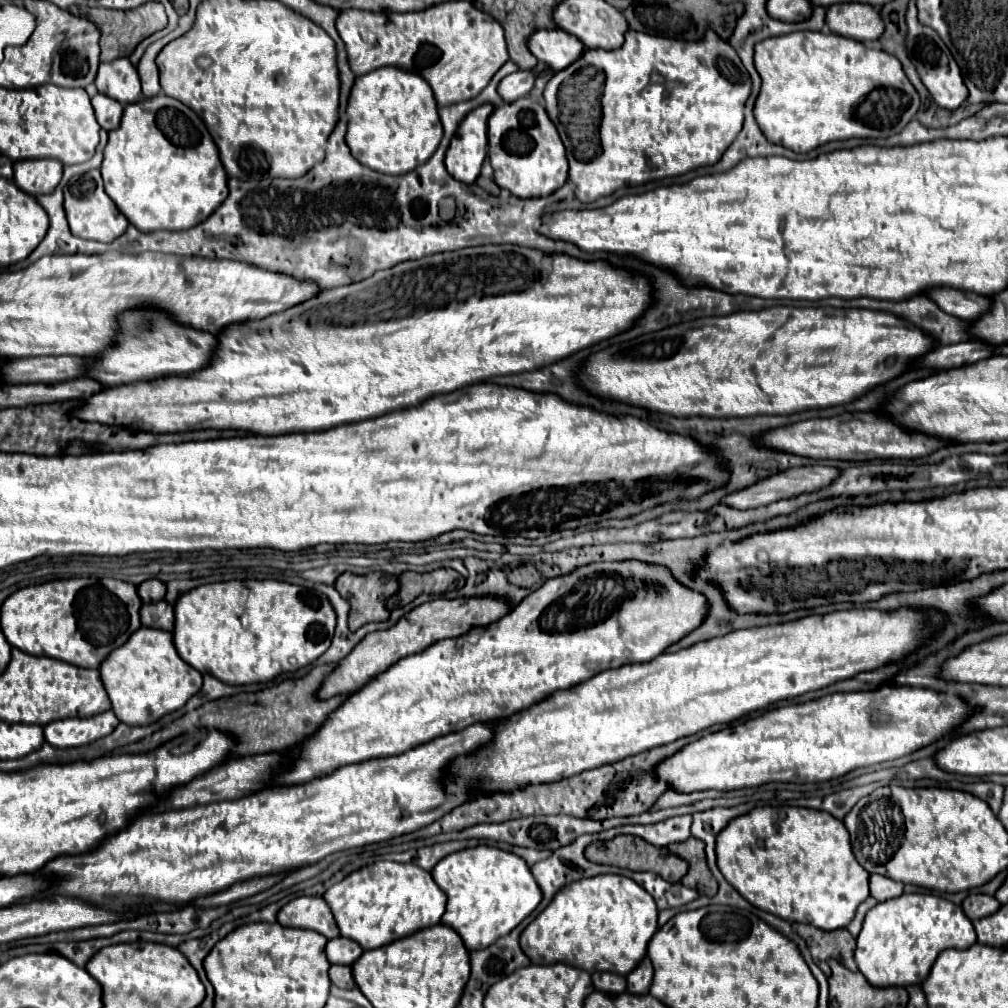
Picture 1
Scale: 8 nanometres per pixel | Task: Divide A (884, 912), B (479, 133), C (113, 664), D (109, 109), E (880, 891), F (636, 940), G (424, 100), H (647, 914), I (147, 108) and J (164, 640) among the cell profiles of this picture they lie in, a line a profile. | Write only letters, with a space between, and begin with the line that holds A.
A
B
C J
D
E
F H
G
I

